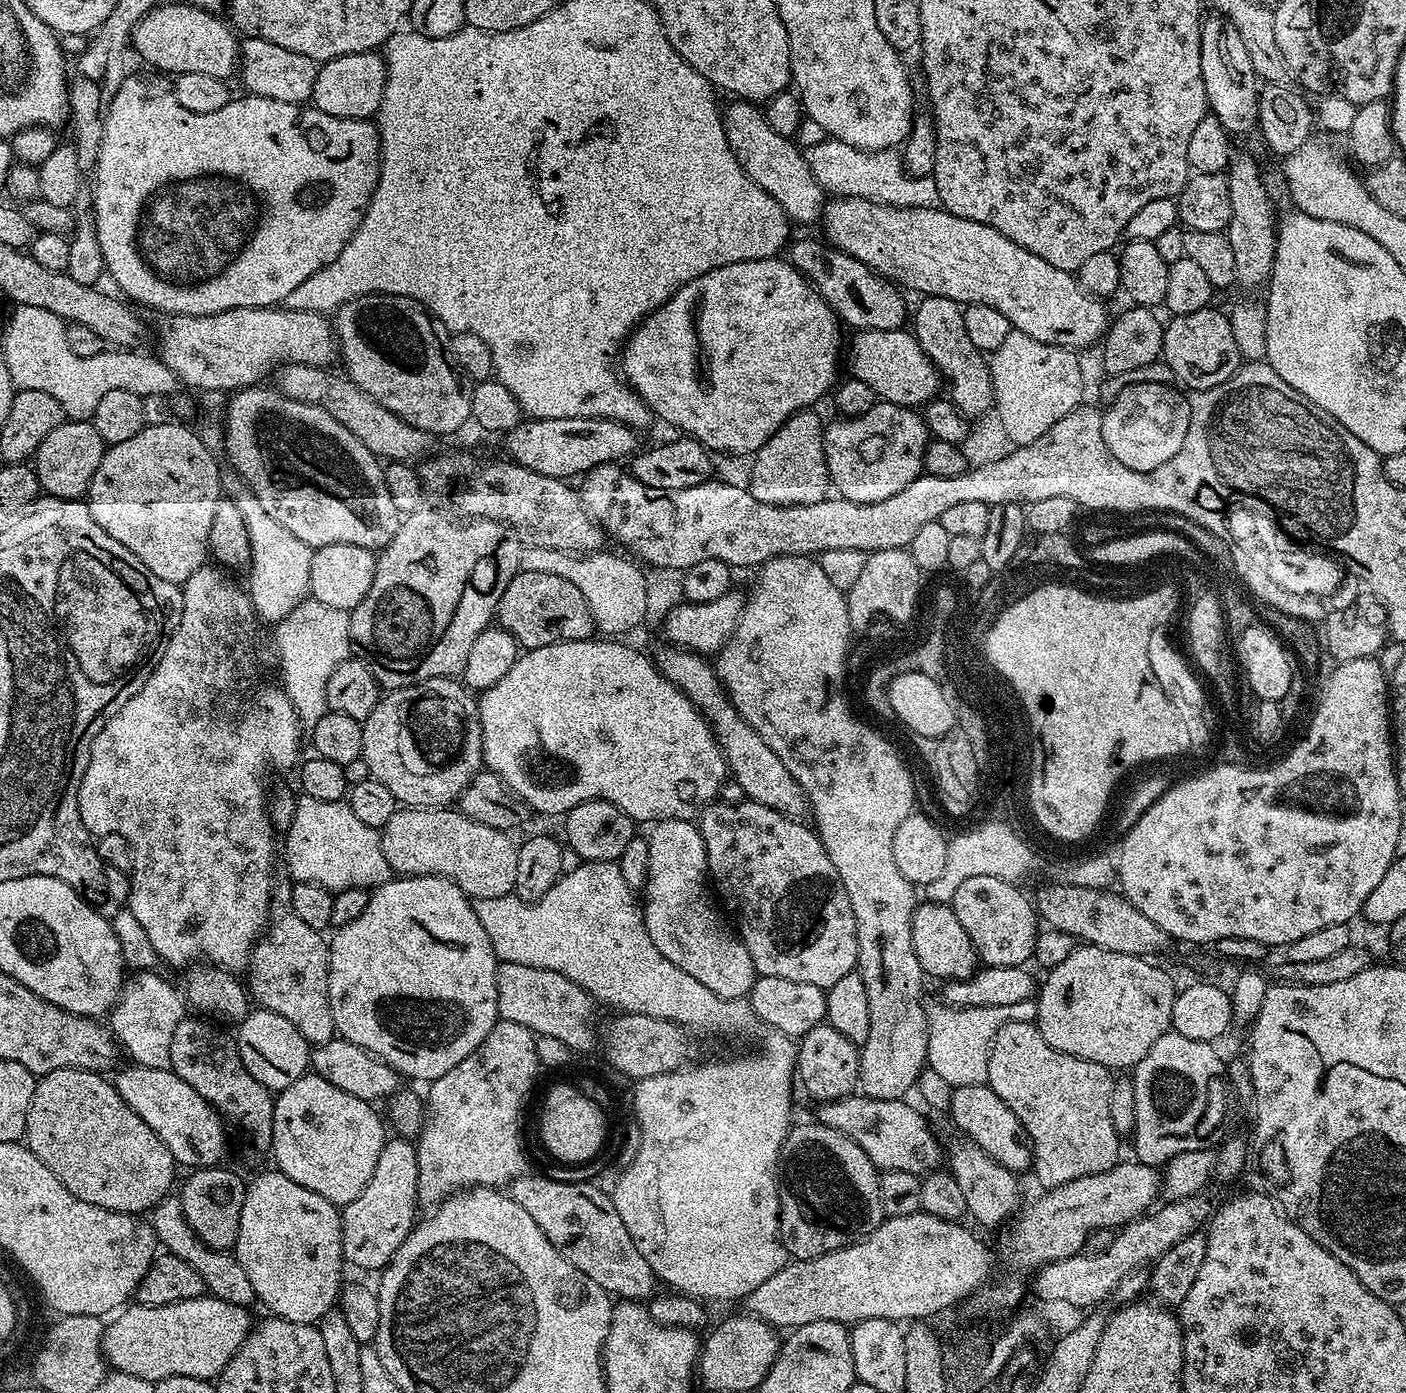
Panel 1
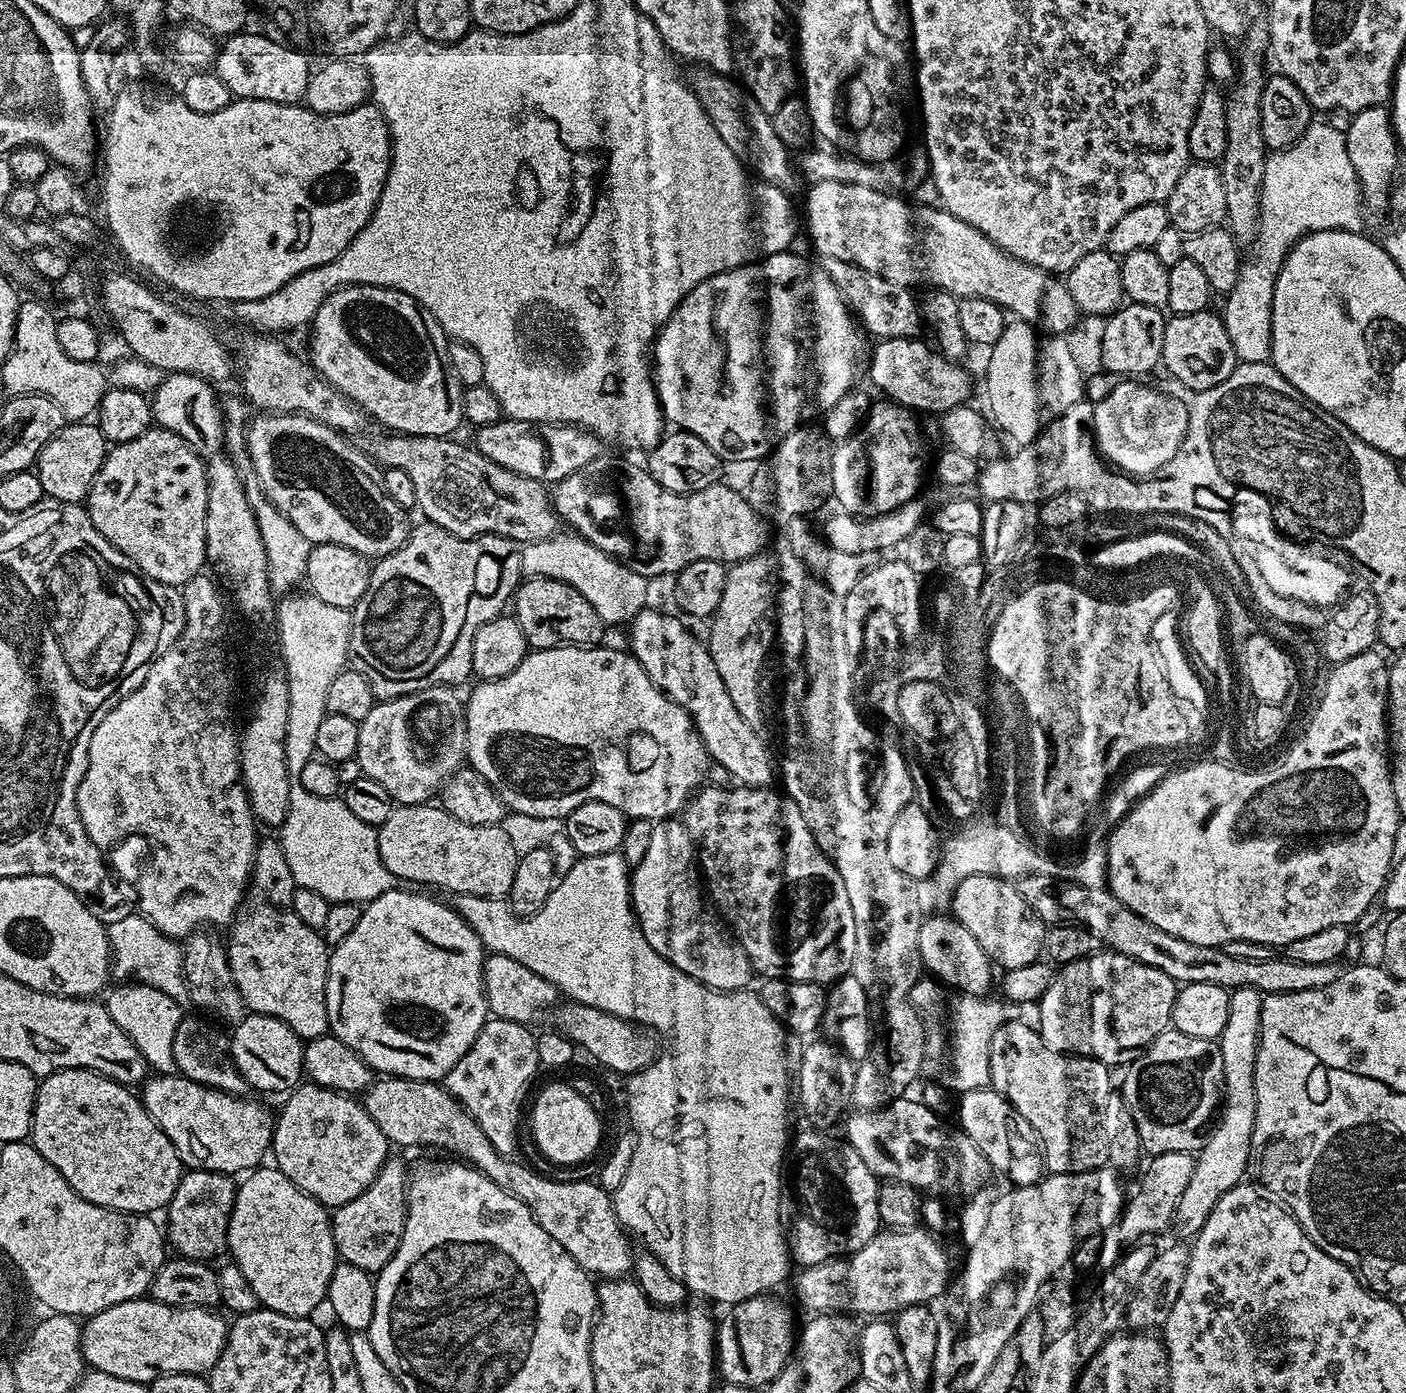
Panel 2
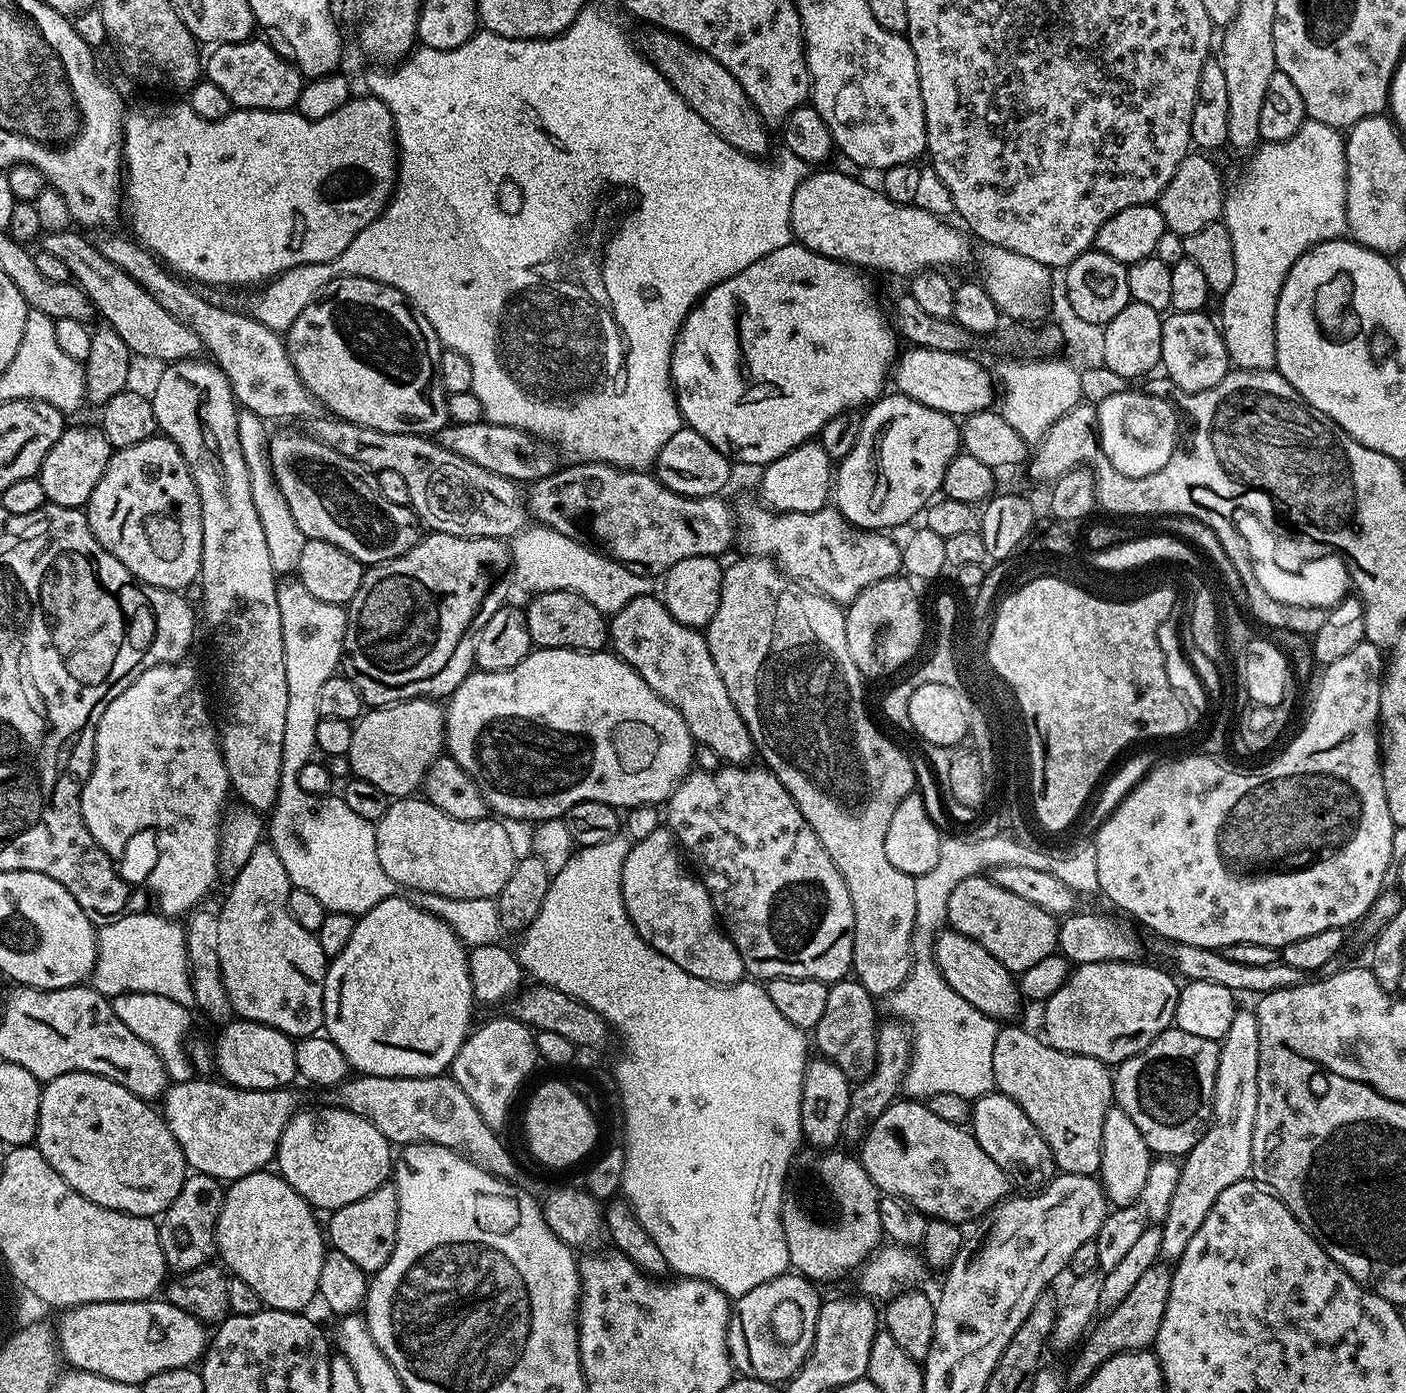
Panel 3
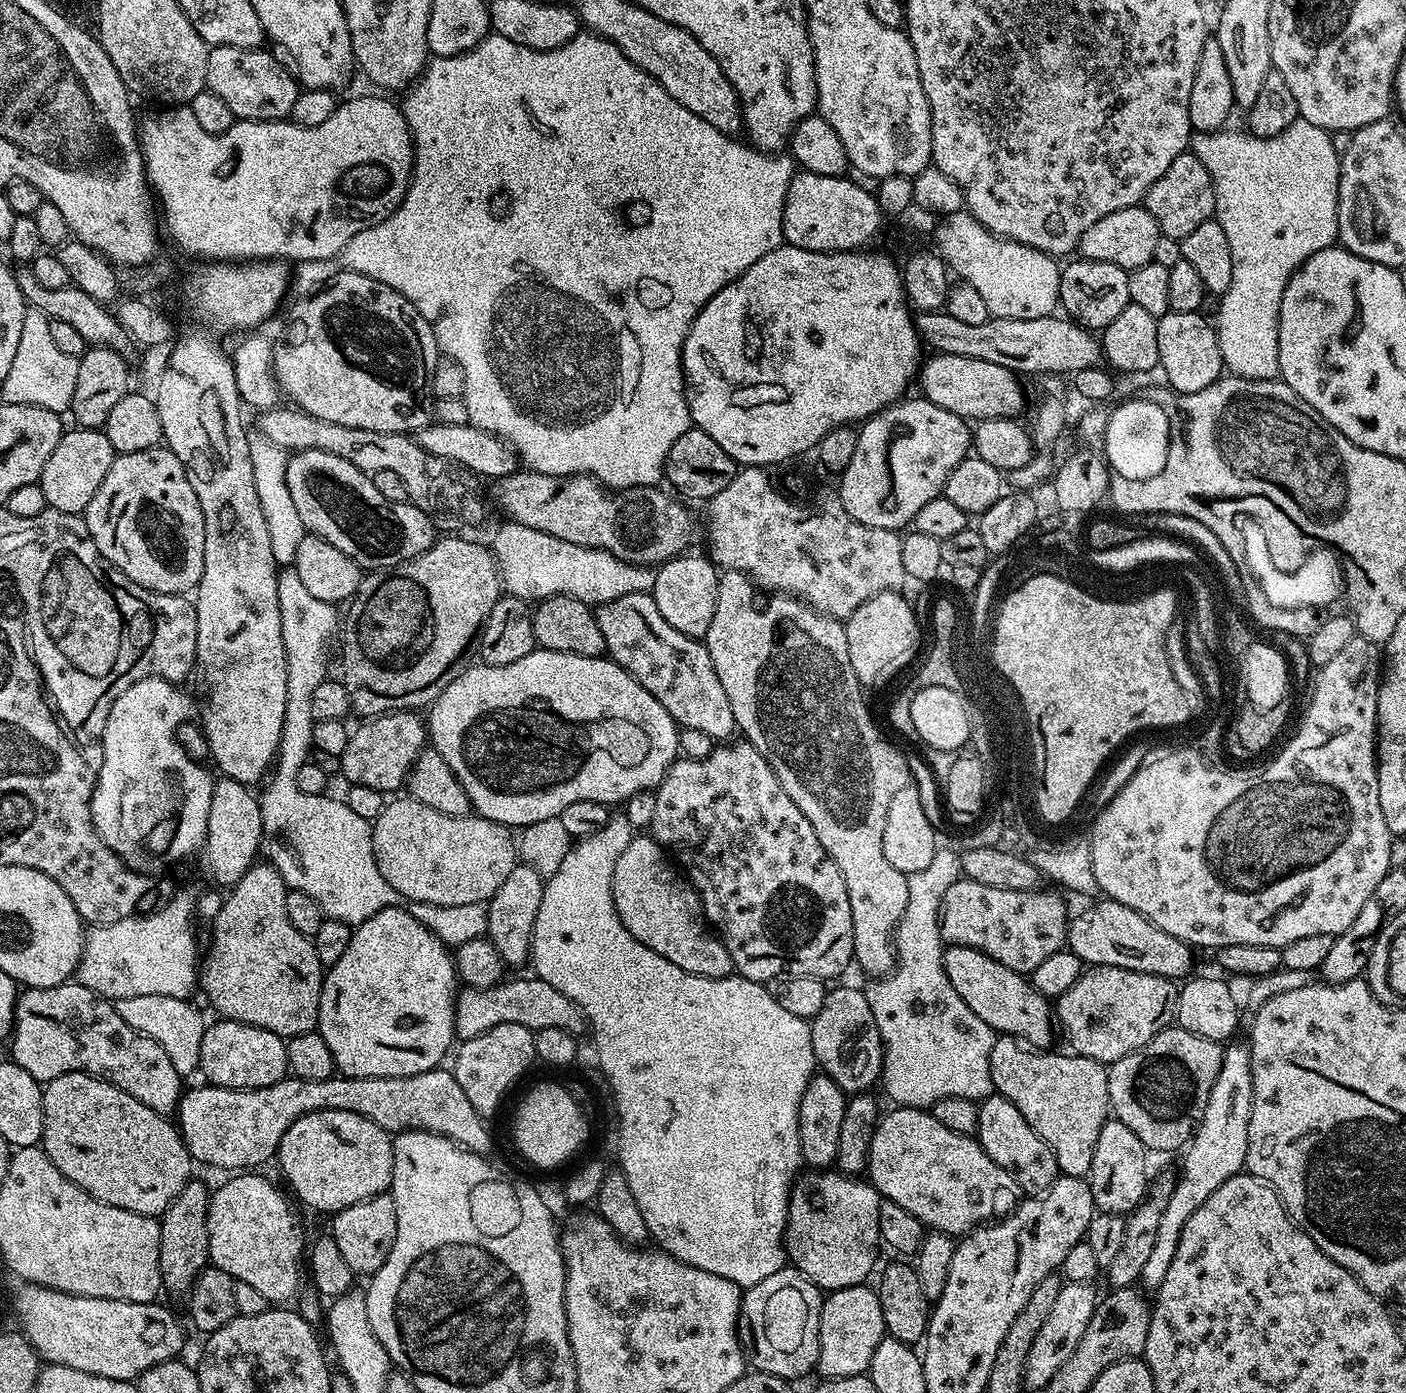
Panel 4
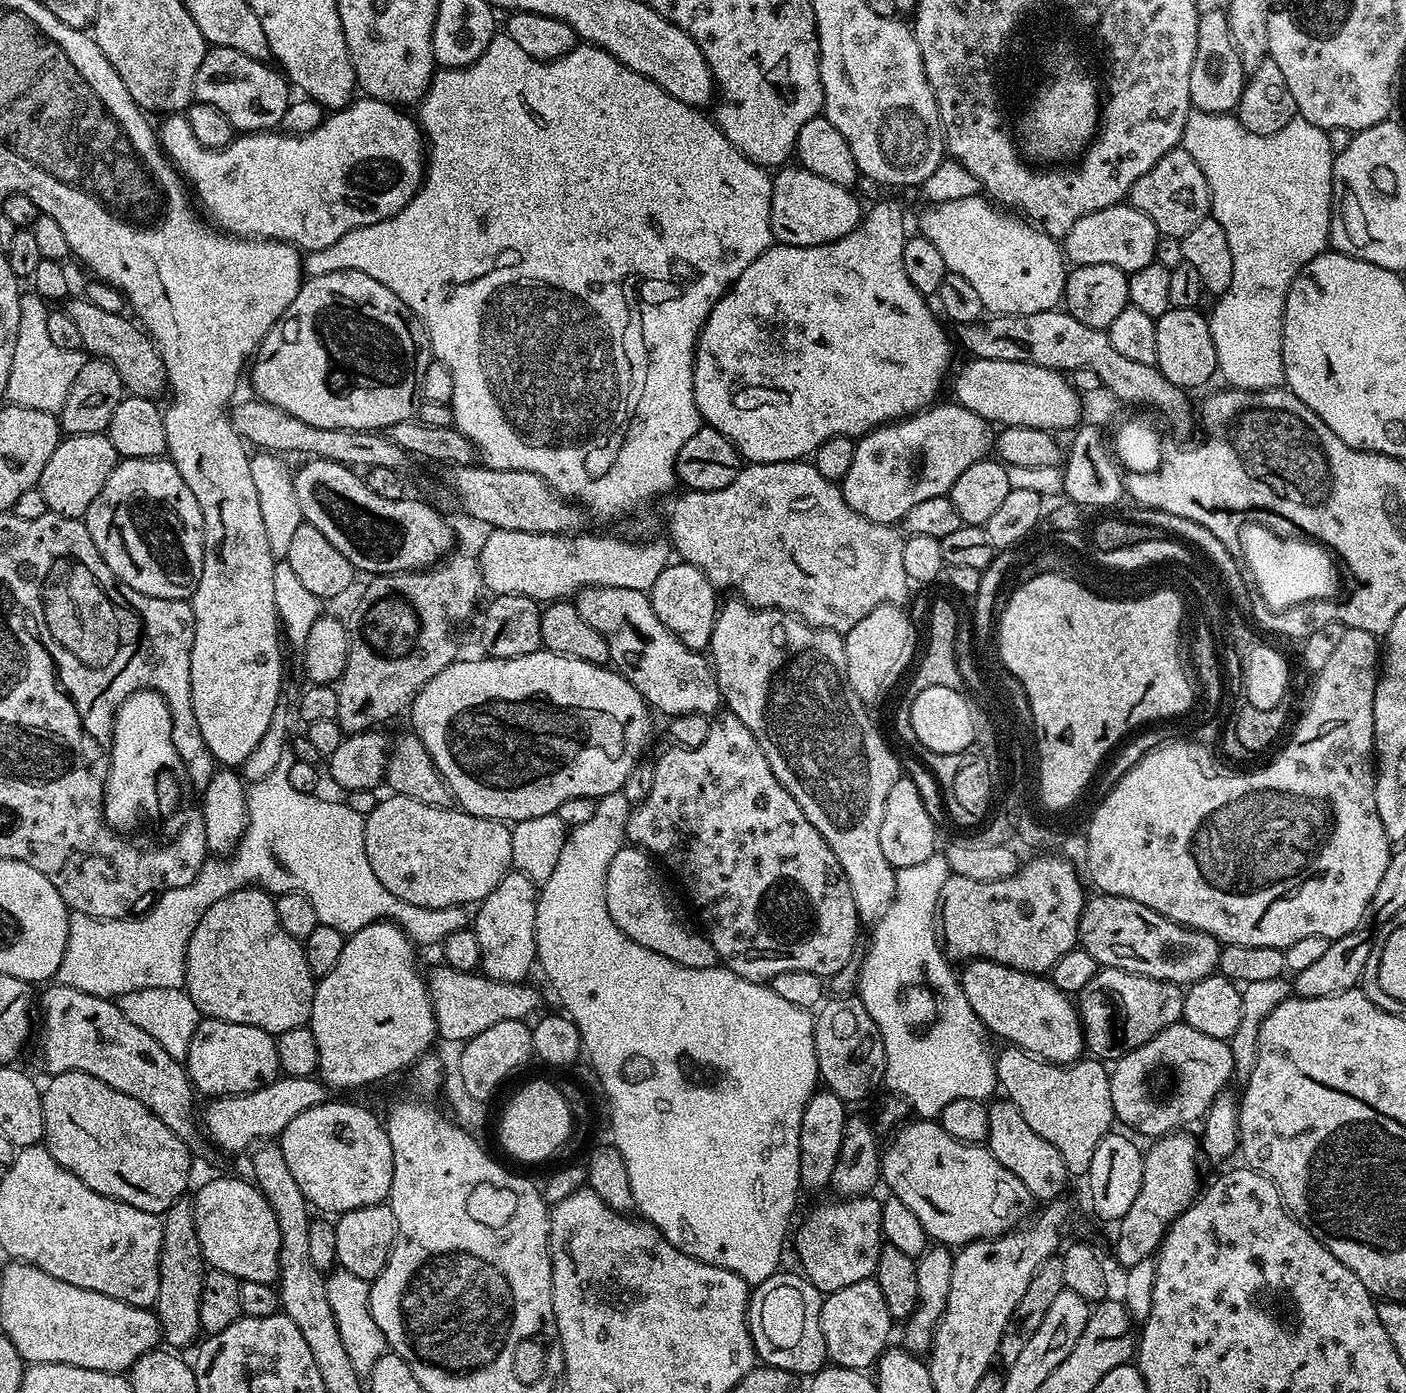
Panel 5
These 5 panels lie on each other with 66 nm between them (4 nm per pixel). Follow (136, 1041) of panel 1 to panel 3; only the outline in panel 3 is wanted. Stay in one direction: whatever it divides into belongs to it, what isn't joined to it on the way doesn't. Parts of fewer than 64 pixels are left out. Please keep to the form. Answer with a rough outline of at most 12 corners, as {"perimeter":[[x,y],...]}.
{"perimeter":[[162,994],[113,996],[114,1014],[162,1058],[193,1079],[193,1013]]}

